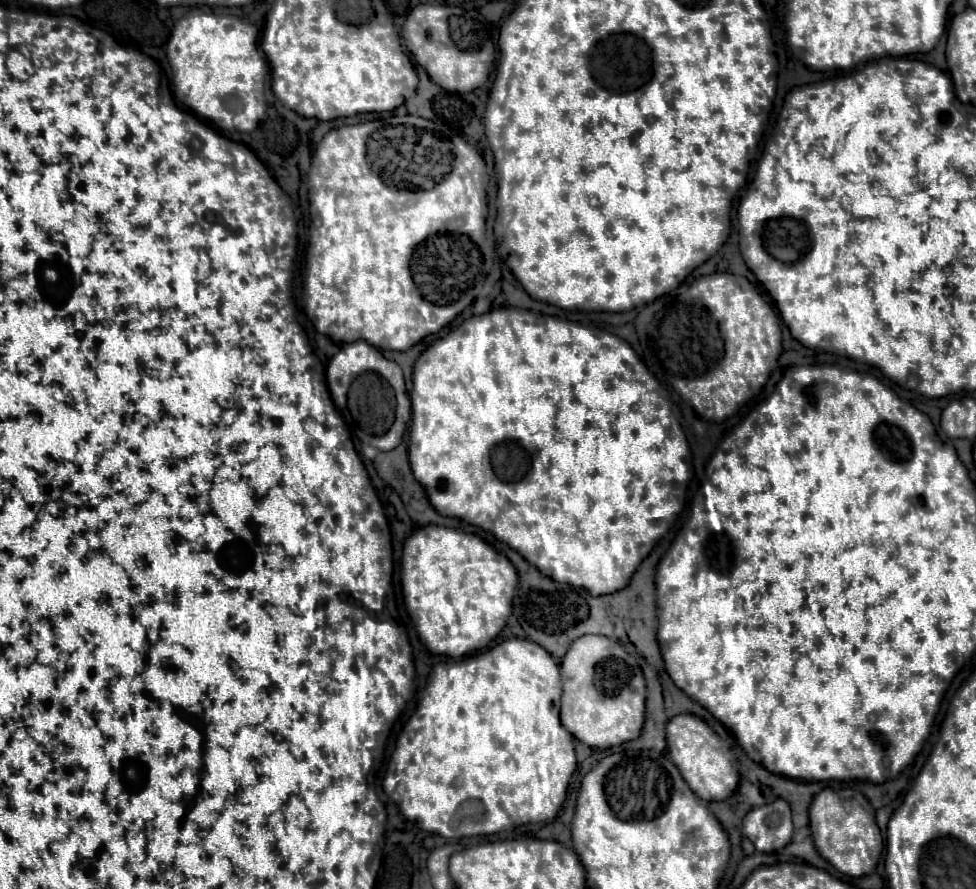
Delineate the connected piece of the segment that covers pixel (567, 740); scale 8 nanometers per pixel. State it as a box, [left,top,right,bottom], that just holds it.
[383,639,577,837]

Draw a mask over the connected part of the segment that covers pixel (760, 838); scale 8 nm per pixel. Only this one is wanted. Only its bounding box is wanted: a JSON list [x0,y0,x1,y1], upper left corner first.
[743,799,793,853]

